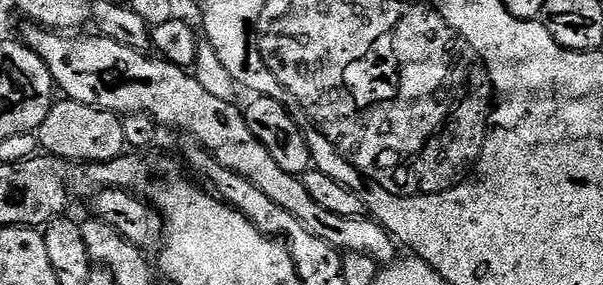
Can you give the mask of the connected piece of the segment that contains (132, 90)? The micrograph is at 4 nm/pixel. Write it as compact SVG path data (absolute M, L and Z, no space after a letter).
M26 22L22 28L21 39L39 56L44 66L48 66L57 91L65 99L122 116L143 112L163 129L175 128L178 132L186 132L182 134L198 141L214 155L220 166L240 174L240 178L248 178L256 190L272 198L276 206L288 210L288 214L292 214L292 218L296 218L296 222L316 238L324 238L324 242L336 246L343 253L363 252L379 262L395 259L396 241L377 220L365 215L340 218L340 214L332 214L324 210L324 206L316 206L301 179L280 170L272 154L260 146L256 134L248 130L243 109L237 108L237 103L208 94L194 74L169 64L167 60L120 46L120 42L112 42L101 34L78 35L82 34L63 34L33 22Z

